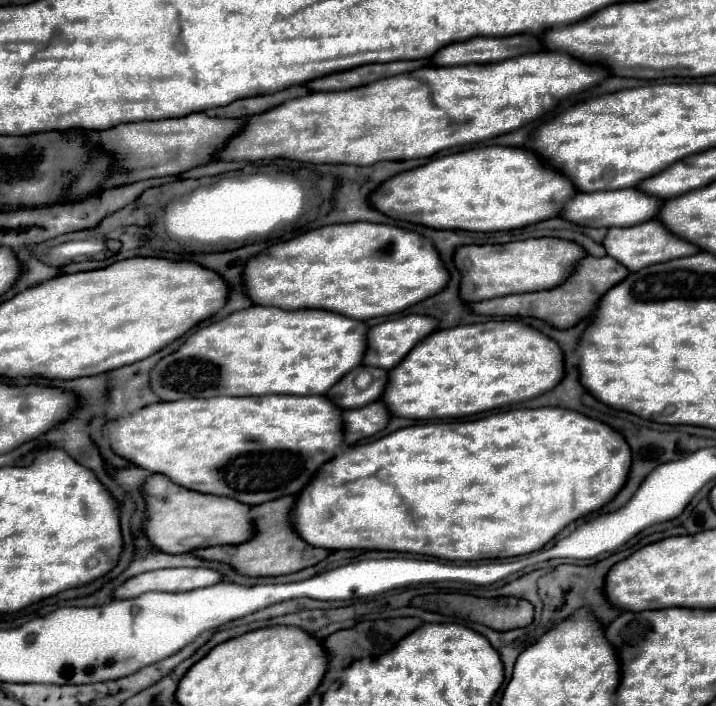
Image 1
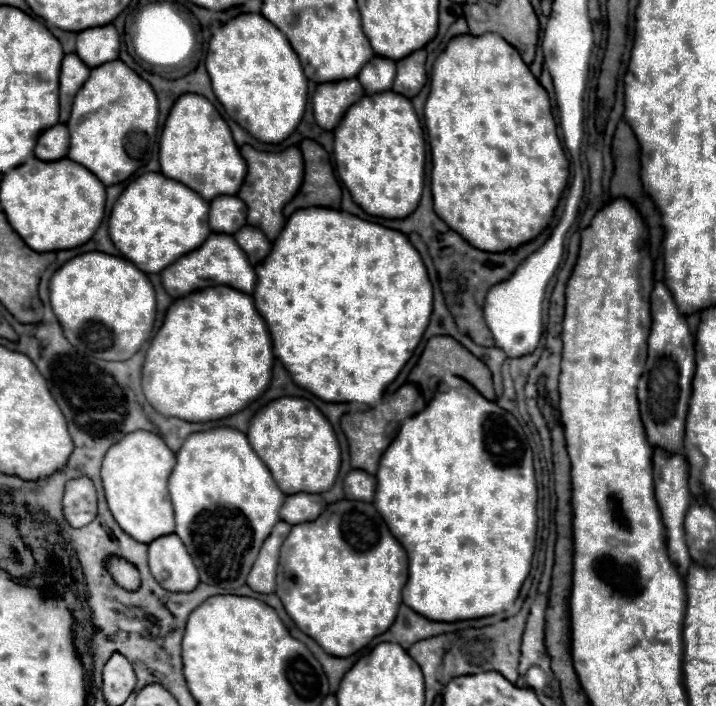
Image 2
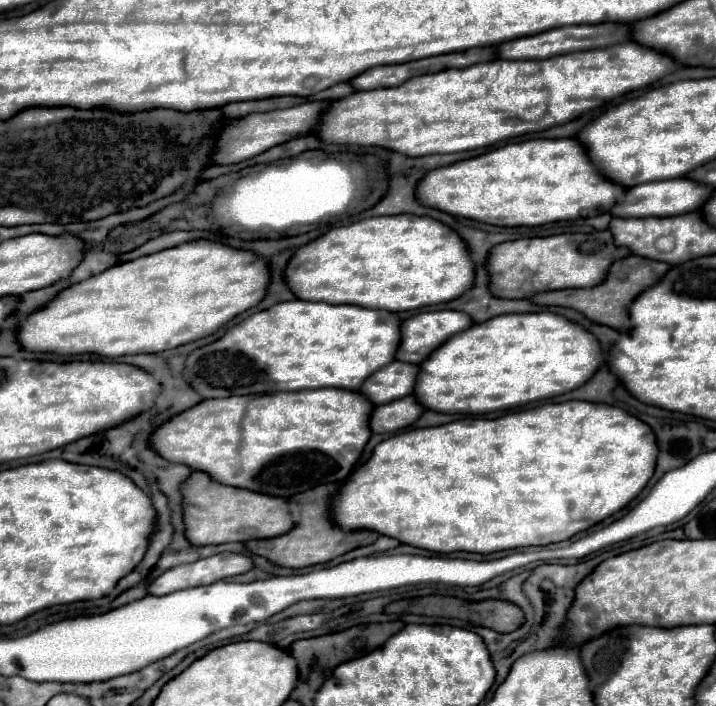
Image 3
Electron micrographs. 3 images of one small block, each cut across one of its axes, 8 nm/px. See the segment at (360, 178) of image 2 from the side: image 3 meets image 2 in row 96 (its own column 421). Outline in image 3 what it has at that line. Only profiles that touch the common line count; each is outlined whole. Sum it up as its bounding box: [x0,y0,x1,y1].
[414,312,598,414]

